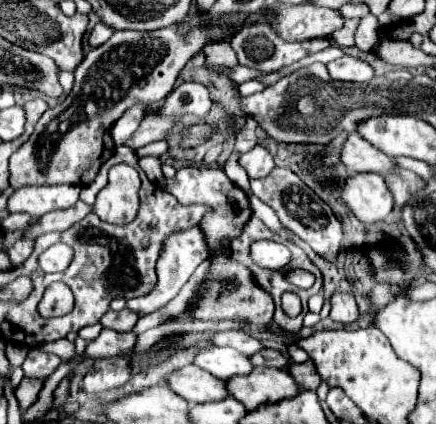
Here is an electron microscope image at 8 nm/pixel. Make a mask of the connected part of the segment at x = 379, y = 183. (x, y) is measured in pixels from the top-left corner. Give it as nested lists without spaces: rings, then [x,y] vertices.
[[[373,173],[349,177],[345,183],[343,199],[347,207],[351,207],[353,215],[367,225],[385,221],[393,209],[393,195],[385,179]]]

